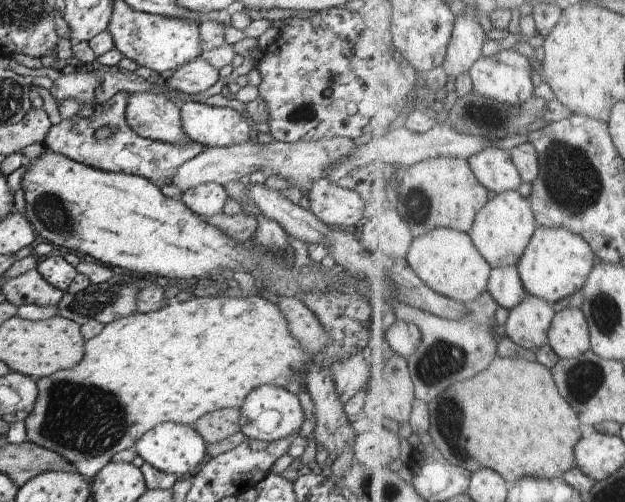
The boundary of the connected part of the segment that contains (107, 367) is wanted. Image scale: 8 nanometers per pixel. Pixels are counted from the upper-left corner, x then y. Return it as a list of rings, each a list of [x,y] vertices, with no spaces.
[[[219,294],[217,297],[193,297],[193,299],[186,301],[185,303],[179,303],[173,300],[169,305],[159,309],[155,312],[136,312],[130,317],[121,317],[116,321],[105,324],[103,331],[101,331],[97,337],[85,340],[83,359],[71,367],[71,369],[65,369],[57,371],[49,377],[43,377],[36,380],[37,389],[39,389],[39,395],[37,395],[37,401],[35,401],[35,407],[31,411],[31,415],[25,419],[27,429],[27,440],[35,443],[40,447],[45,447],[49,450],[54,450],[59,455],[63,455],[67,461],[71,461],[72,465],[75,465],[75,469],[85,478],[90,481],[95,478],[97,473],[100,473],[101,469],[107,463],[111,462],[112,457],[122,450],[130,449],[135,446],[135,443],[147,432],[161,423],[175,423],[185,426],[194,426],[195,421],[198,421],[203,415],[212,413],[221,409],[240,409],[245,401],[245,397],[249,393],[253,392],[253,389],[261,387],[261,385],[275,385],[275,387],[286,387],[287,384],[295,382],[298,383],[304,390],[308,387],[307,377],[307,365],[309,350],[303,347],[301,341],[297,341],[291,331],[289,331],[289,325],[281,313],[281,309],[267,301],[258,295],[241,297],[224,297]]]

